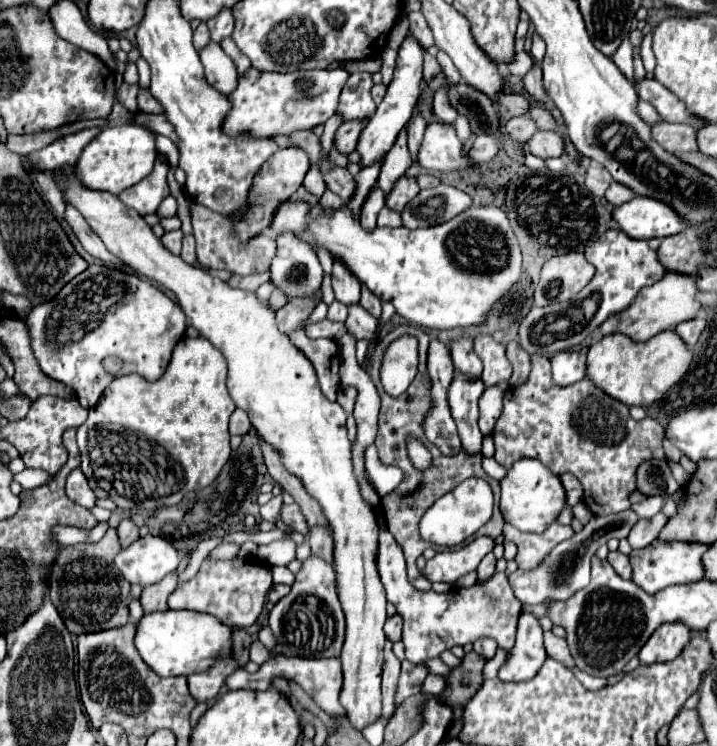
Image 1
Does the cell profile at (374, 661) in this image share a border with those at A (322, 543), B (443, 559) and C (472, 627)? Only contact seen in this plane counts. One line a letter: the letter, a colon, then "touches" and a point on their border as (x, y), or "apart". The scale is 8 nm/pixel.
A: touches (333, 547)
B: apart
C: touches (375, 562)

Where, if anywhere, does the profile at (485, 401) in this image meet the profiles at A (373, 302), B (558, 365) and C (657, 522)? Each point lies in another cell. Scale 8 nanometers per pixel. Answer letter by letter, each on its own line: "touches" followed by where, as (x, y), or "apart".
A: apart
B: apart
C: apart

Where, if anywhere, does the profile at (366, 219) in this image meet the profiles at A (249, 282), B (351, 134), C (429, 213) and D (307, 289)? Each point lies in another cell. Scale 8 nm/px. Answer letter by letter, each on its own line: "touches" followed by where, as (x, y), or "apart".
A: apart
B: apart
C: apart
D: apart

